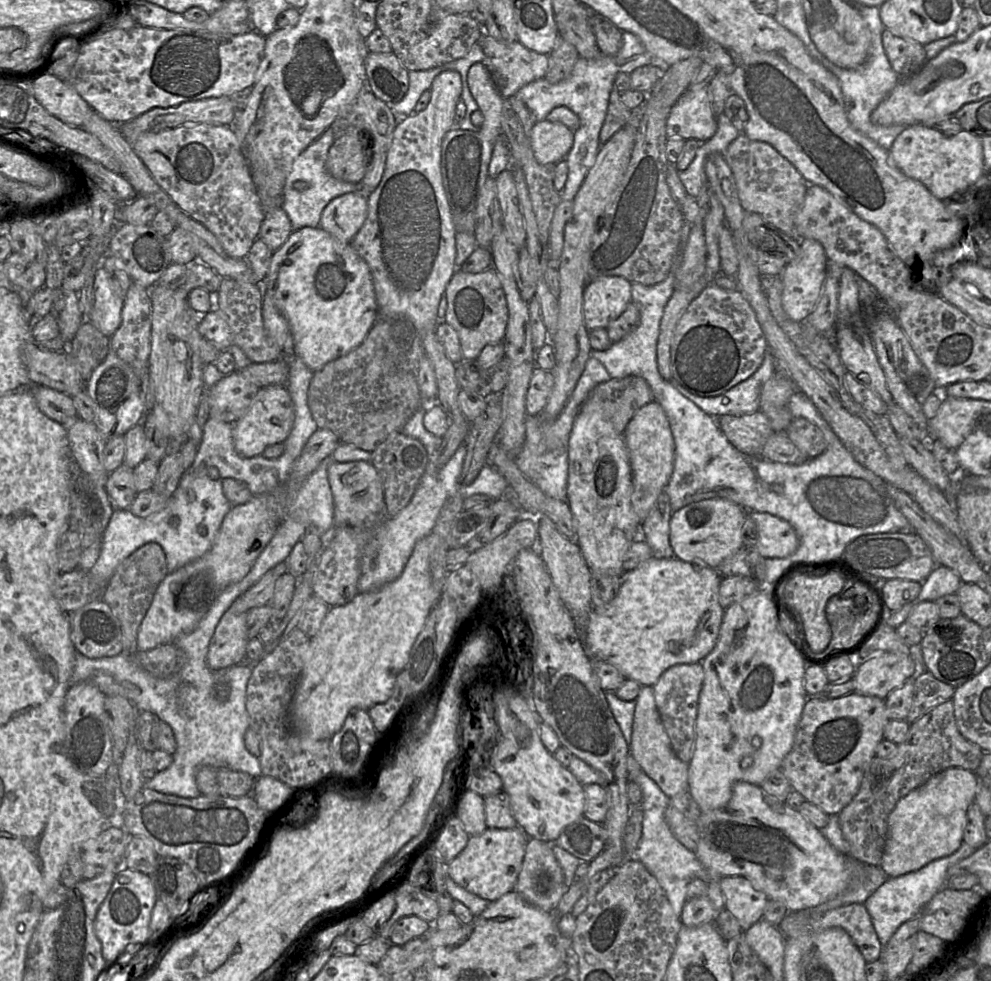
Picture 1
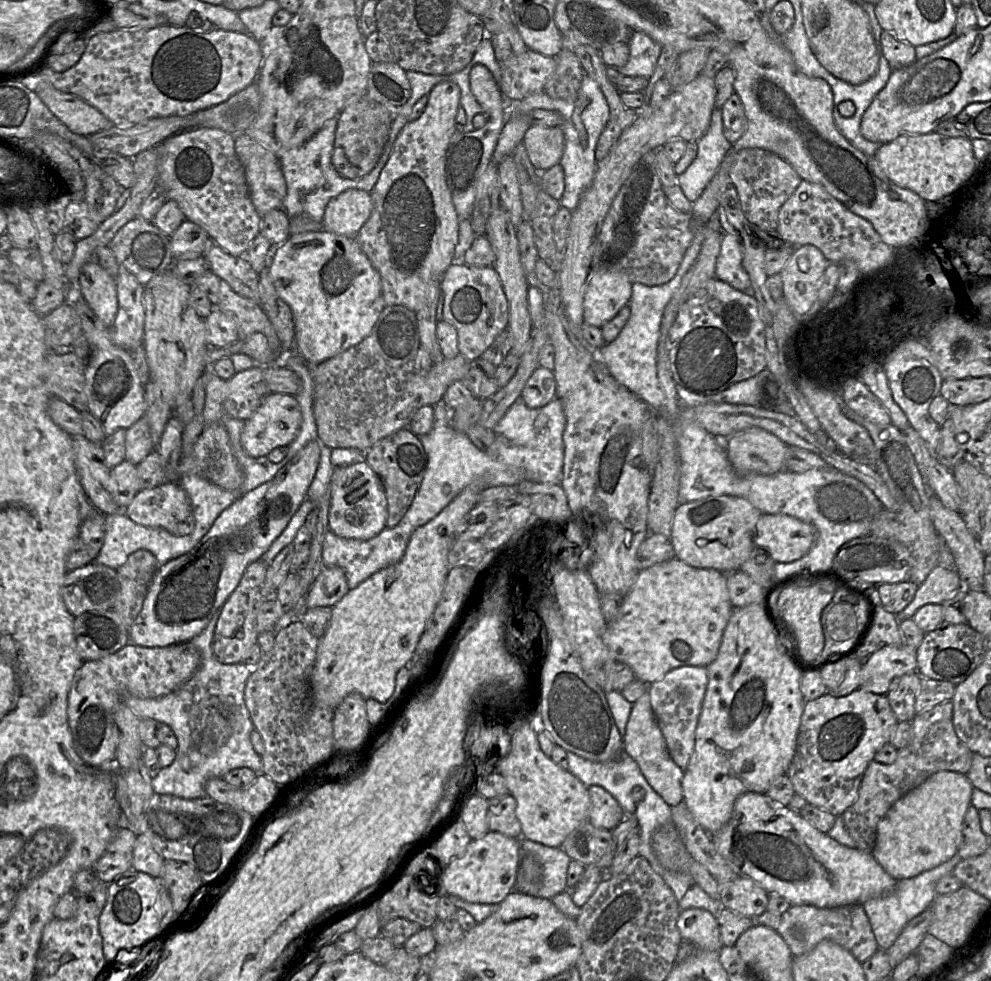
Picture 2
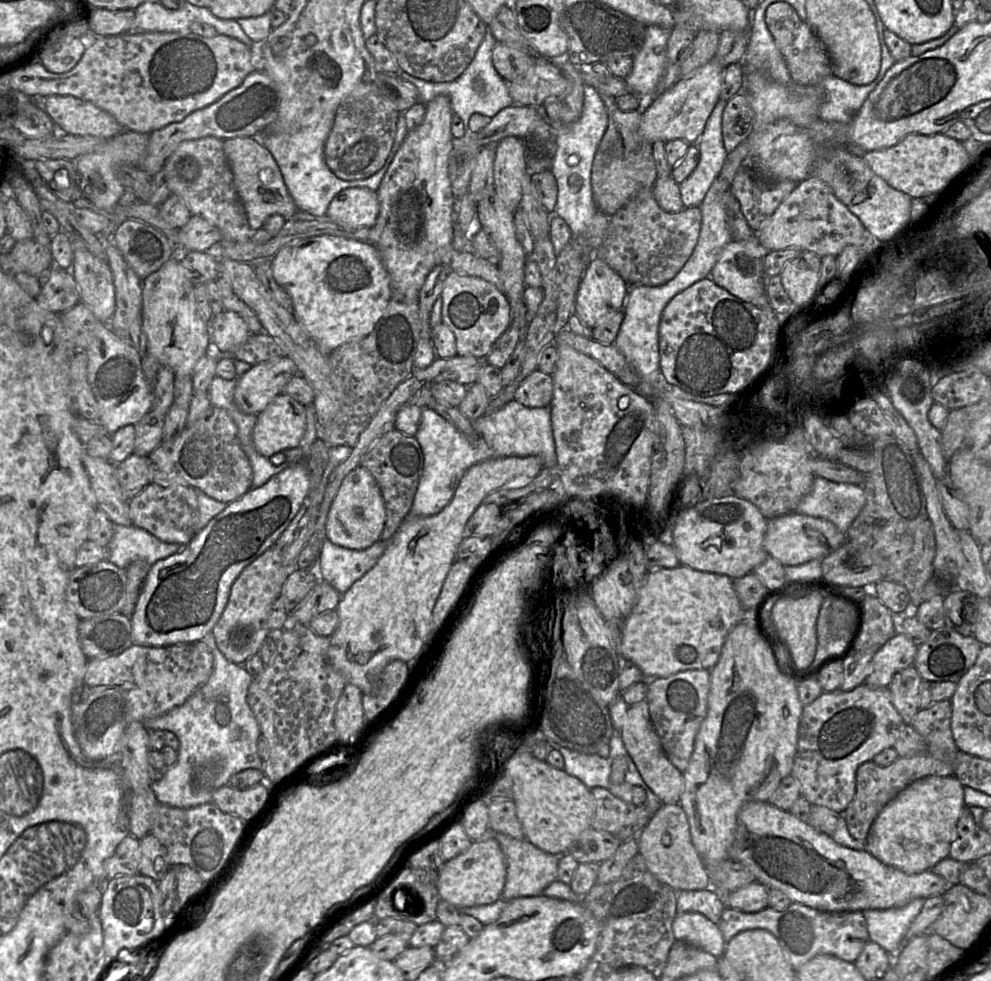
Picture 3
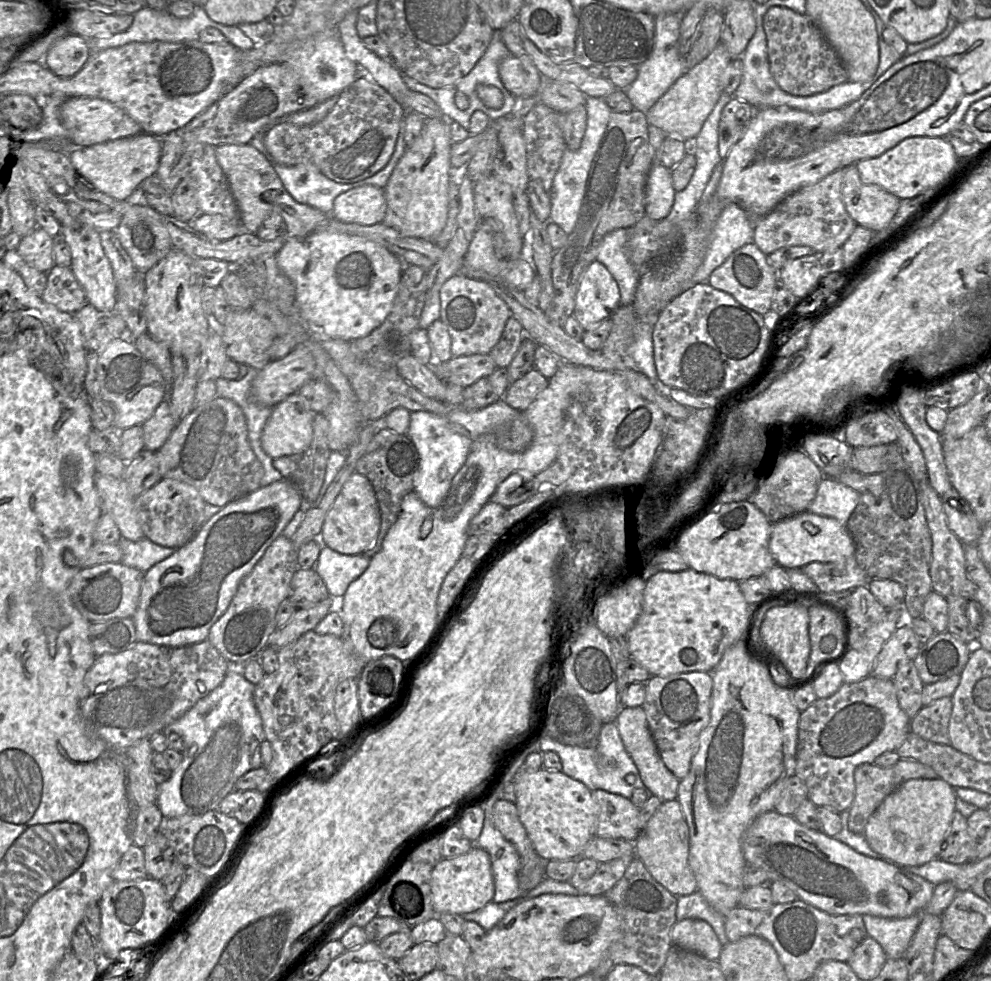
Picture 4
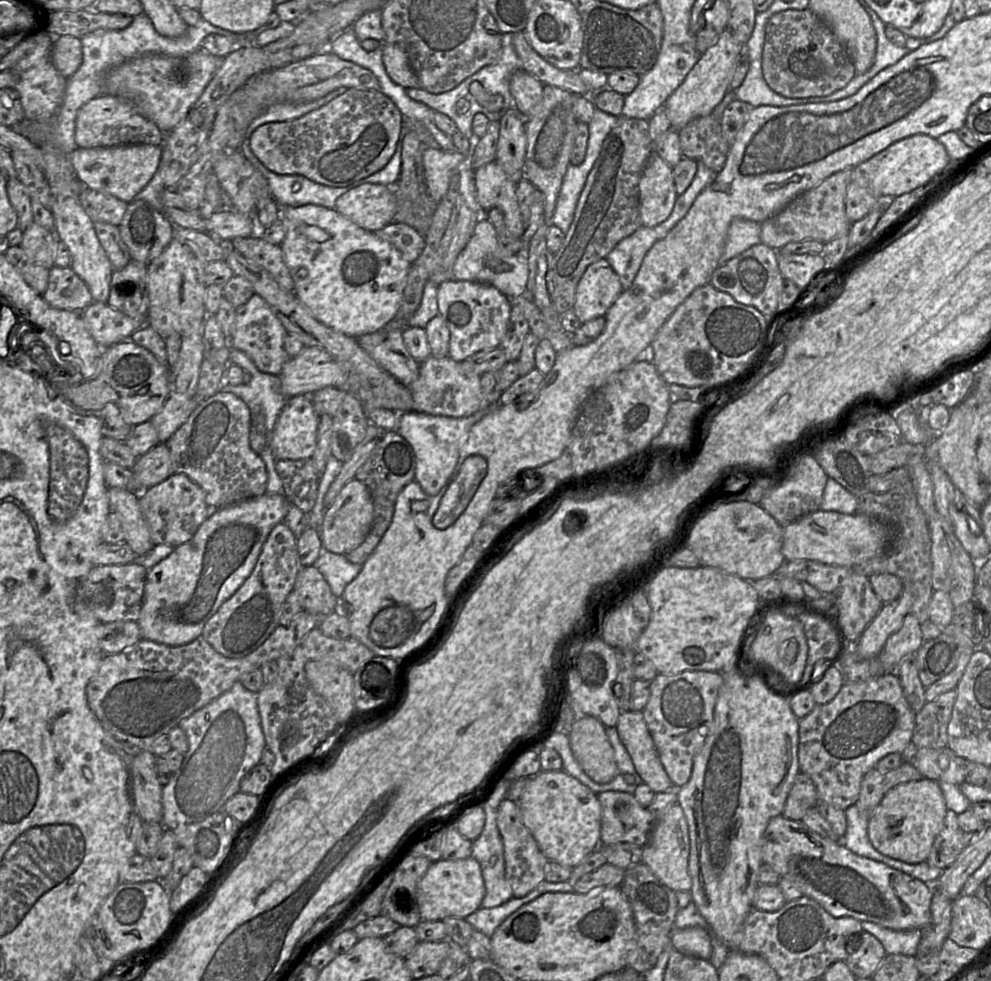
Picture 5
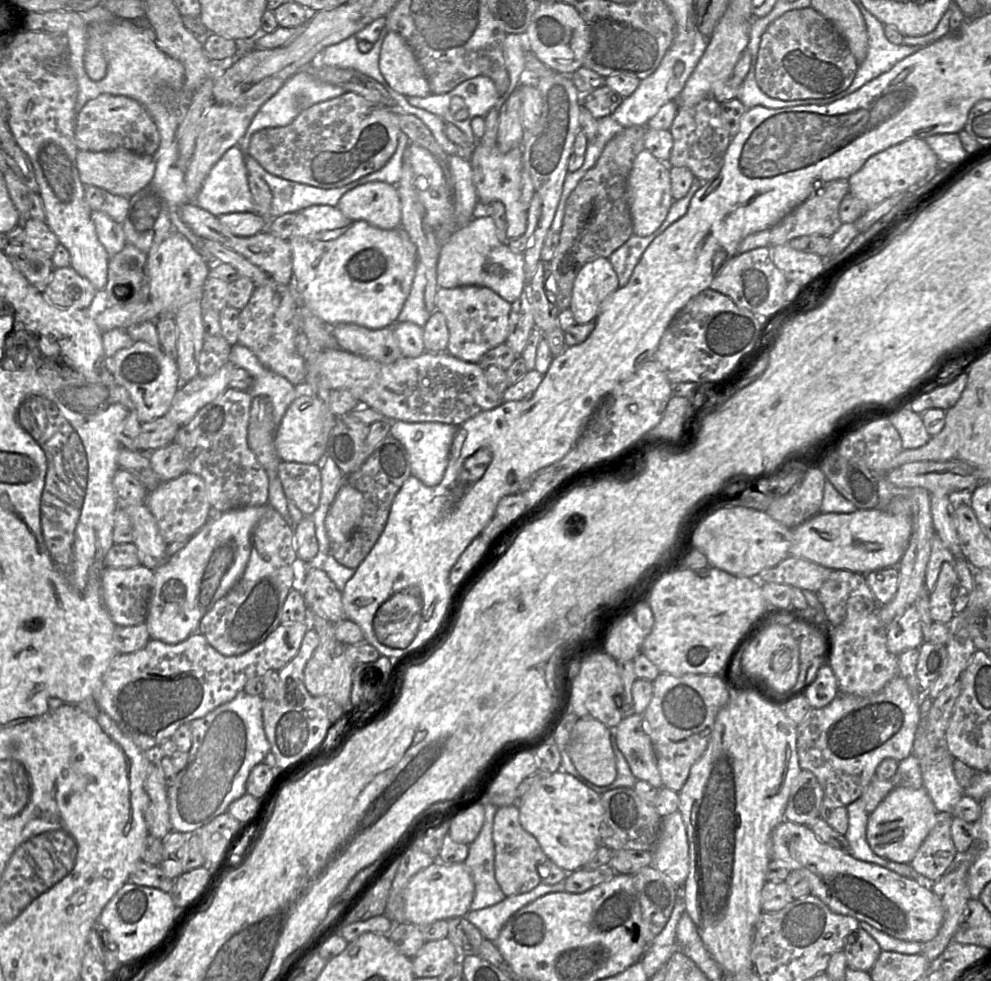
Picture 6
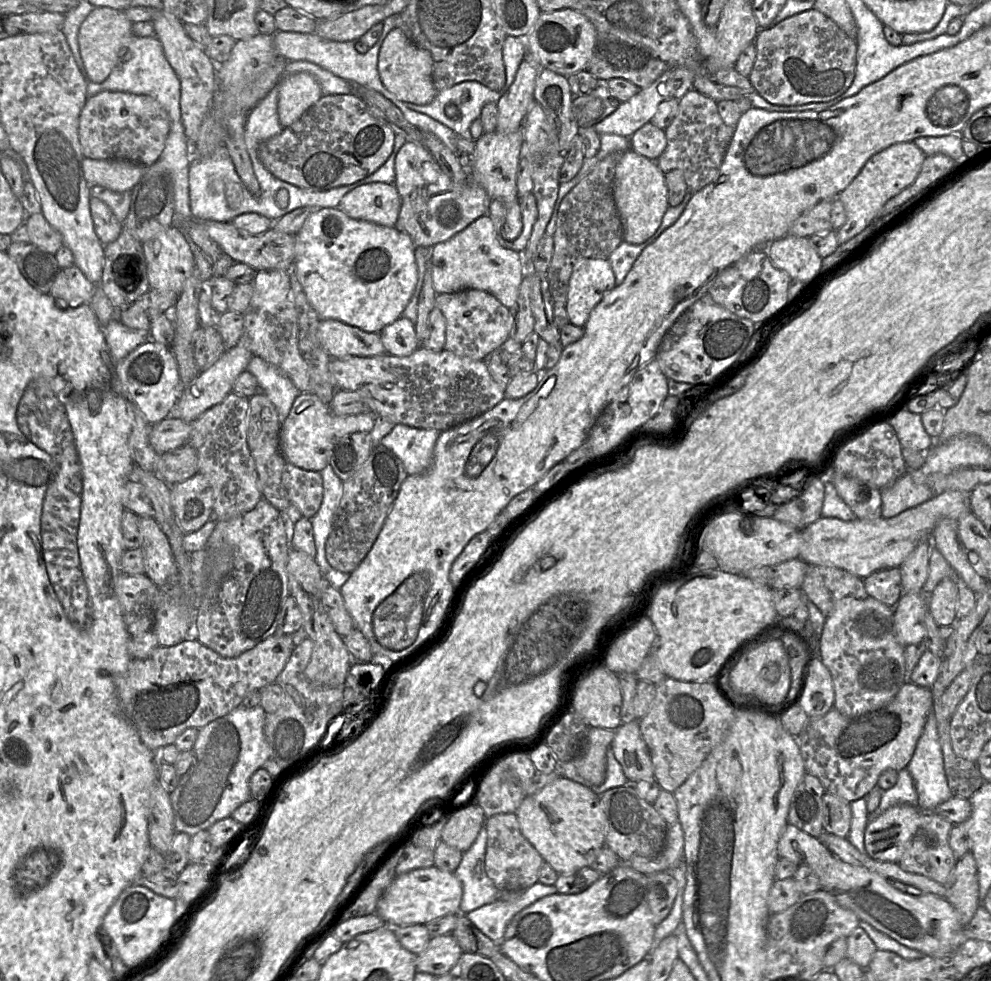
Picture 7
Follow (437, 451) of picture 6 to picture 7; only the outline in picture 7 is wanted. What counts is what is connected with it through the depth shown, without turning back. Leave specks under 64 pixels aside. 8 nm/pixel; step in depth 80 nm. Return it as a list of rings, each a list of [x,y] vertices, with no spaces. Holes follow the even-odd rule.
[[[395,424],[380,445],[392,450],[403,462],[408,475],[425,472],[432,464],[434,447],[440,432]]]

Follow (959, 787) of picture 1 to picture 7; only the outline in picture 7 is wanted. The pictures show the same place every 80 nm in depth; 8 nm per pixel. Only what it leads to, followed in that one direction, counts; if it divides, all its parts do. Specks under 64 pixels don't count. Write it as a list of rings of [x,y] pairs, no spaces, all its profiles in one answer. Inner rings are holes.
[[[896,805],[869,820],[864,833],[866,854],[877,861],[898,863],[923,813],[915,806]]]

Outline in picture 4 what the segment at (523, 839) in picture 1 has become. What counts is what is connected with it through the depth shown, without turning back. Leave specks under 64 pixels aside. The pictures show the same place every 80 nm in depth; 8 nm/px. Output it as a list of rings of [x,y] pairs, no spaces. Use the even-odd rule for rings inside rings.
[[[473,844],[470,851],[453,858],[442,858],[432,869],[431,899],[435,914],[458,915],[476,912],[493,901],[494,878],[489,854]]]

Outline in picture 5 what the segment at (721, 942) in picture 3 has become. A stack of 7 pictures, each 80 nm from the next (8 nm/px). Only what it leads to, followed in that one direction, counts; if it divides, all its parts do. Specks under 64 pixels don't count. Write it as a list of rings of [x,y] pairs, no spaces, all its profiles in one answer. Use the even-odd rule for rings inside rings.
[[[700,927],[675,928],[671,934],[672,947],[687,955],[709,960],[712,955],[712,942],[709,933]]]

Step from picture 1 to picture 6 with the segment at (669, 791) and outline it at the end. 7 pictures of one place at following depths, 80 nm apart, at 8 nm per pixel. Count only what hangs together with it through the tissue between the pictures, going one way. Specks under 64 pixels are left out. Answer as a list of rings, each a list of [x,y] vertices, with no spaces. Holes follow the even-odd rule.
[[[635,713],[621,720],[616,727],[616,742],[637,780],[646,781],[658,789],[664,787],[653,744],[643,729],[642,715]]]

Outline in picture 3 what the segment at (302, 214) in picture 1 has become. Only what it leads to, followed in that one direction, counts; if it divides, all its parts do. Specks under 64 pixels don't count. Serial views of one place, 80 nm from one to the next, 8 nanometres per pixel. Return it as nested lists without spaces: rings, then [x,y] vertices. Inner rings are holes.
[[[325,111],[320,119],[315,121],[313,124],[297,130],[296,132],[264,132],[265,142],[261,142],[261,144],[269,150],[275,159],[283,176],[285,185],[290,196],[294,200],[297,209],[316,216],[326,215],[331,200],[342,190],[348,188],[368,188],[376,192],[408,132],[403,112],[400,113],[400,116],[398,117],[393,146],[383,167],[367,179],[344,181],[333,174],[324,160],[324,146],[333,127],[334,118],[335,111]]]

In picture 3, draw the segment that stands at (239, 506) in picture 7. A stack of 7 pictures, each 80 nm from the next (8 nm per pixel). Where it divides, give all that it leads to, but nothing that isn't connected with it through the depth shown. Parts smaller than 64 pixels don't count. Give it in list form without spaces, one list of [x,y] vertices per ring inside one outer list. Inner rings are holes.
[[[210,406],[192,426],[186,426],[171,441],[162,442],[148,458],[152,483],[189,485],[226,504],[252,488],[252,466],[241,448],[236,424],[222,408]]]

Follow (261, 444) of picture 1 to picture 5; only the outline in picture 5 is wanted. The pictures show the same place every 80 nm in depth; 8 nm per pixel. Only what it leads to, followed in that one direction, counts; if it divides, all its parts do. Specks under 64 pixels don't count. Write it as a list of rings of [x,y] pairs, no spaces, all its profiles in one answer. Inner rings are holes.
[[[310,395],[288,399],[279,414],[270,441],[276,460],[311,458],[317,443],[318,414]]]

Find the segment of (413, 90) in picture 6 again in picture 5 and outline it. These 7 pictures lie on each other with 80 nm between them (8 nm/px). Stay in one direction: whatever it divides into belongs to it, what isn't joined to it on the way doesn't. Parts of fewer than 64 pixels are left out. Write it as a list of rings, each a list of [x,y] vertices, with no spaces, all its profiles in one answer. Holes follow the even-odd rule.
[[[390,43],[381,44],[383,65],[390,79],[405,89],[420,88],[419,80],[401,48]]]

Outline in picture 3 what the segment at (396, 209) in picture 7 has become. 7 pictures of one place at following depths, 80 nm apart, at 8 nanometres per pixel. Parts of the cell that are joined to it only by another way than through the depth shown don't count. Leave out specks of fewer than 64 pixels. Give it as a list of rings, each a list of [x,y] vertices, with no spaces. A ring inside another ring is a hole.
[[[348,188],[330,202],[326,215],[344,228],[372,228],[378,218],[377,193],[368,188]]]

